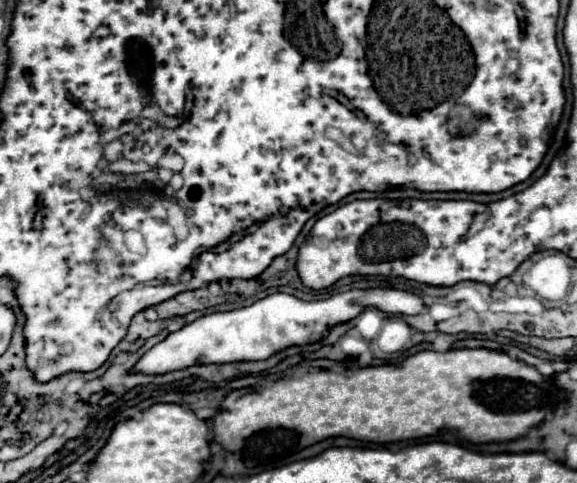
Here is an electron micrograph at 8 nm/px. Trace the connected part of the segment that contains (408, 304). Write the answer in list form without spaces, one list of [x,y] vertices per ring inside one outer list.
[[[372,288],[372,290],[350,290],[342,294],[334,294],[326,300],[304,302],[296,296],[276,292],[270,294],[252,306],[232,310],[232,312],[216,312],[186,324],[182,330],[170,334],[164,342],[156,344],[150,352],[146,352],[132,372],[136,374],[166,374],[174,370],[184,370],[194,364],[224,364],[224,362],[244,362],[244,360],[268,360],[272,354],[286,350],[290,346],[304,346],[320,342],[328,336],[328,332],[342,322],[350,322],[364,308],[378,308],[388,314],[420,314],[426,310],[424,302],[402,290],[394,288]]]

